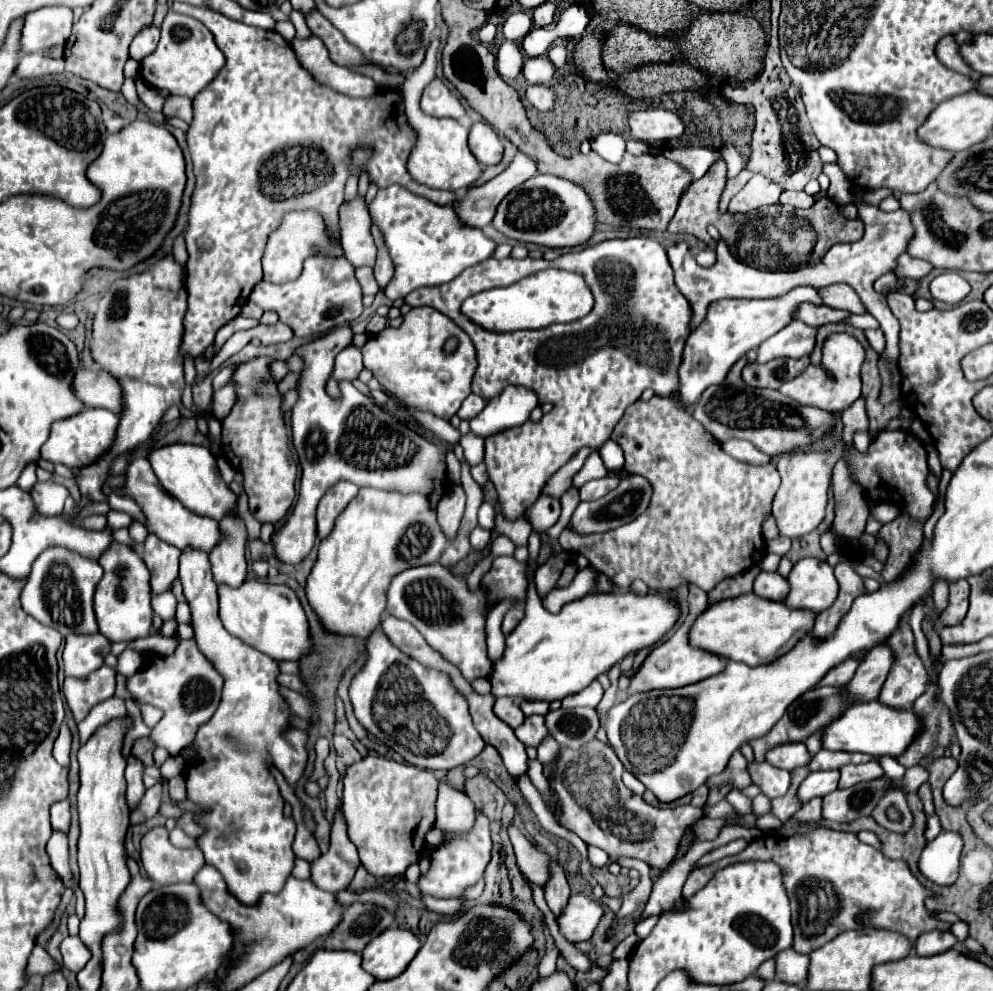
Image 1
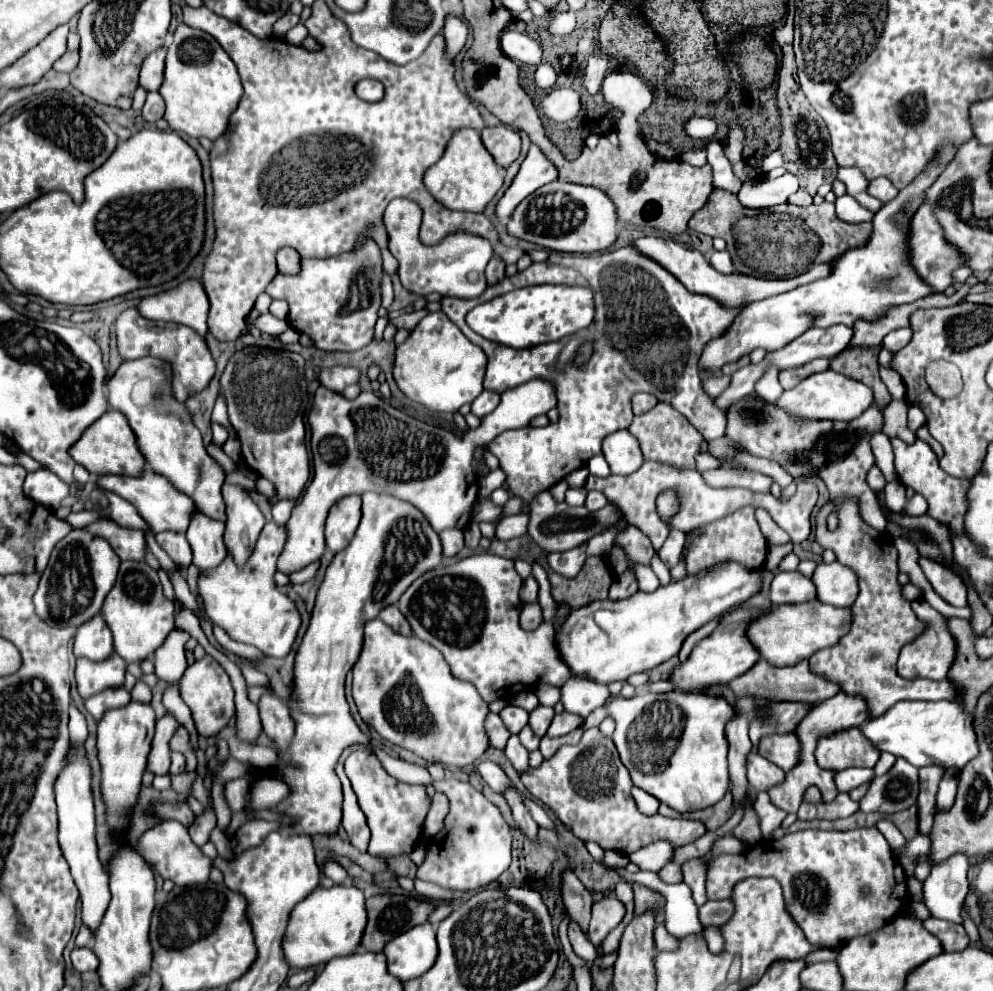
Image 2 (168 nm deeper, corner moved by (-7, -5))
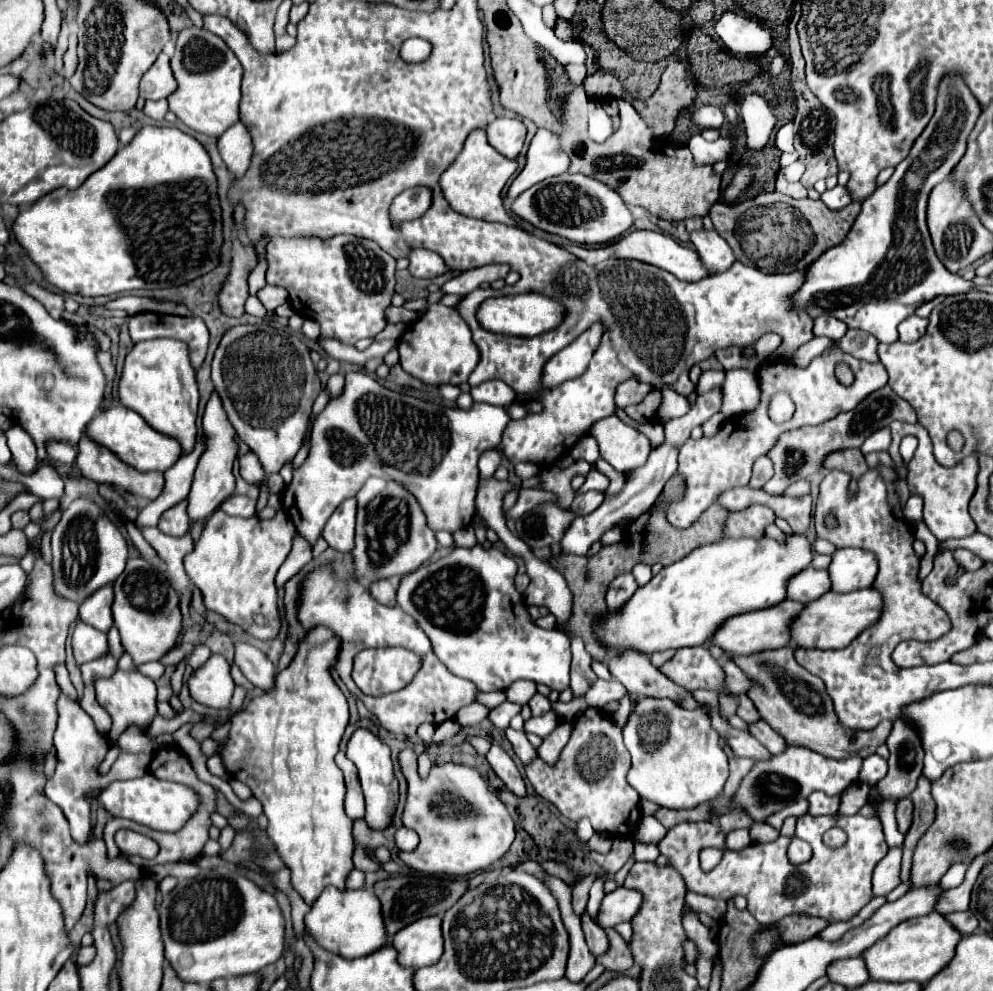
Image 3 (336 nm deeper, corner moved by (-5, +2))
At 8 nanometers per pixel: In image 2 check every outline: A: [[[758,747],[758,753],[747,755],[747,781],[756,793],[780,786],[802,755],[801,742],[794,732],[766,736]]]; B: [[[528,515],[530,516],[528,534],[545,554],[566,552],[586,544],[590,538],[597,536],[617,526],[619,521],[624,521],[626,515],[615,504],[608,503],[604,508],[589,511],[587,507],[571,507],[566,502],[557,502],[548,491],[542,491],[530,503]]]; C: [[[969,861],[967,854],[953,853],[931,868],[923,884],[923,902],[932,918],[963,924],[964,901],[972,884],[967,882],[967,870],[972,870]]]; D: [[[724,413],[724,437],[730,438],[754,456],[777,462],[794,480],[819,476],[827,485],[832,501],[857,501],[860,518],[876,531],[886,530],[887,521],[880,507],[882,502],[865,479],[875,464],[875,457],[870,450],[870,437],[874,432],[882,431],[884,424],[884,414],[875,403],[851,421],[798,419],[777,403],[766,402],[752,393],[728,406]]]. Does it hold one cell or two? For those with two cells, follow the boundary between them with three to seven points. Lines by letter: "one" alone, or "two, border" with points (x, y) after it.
A: two, border (758, 753), (772, 762), (786, 772)
B: one
C: one
D: one

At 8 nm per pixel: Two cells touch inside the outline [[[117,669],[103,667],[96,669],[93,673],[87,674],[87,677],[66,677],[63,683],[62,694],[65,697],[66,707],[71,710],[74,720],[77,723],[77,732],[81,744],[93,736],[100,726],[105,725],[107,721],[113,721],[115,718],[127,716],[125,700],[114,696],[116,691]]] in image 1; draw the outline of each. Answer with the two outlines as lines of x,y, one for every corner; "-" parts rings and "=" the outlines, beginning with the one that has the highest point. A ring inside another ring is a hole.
104,664
93,673
87,674
87,677
66,677
62,694
66,707
71,710
77,724
86,717
94,705
114,696
116,676
117,669
=
113,696
106,699
106,701
94,705
86,717
82,718
82,721
77,724
77,732
81,744
86,744
90,736
93,736
95,731
100,726
105,725
107,721
127,716
127,709
124,702
124,699

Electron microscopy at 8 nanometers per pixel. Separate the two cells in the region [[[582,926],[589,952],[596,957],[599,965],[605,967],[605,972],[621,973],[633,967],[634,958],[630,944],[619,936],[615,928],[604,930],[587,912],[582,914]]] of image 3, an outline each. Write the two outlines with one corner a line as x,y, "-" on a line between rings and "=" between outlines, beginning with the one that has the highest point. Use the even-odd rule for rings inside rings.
587,912
582,914
582,926
589,952
596,958
605,955
610,946
606,930
600,926
599,922
594,922
=
607,928
606,934
610,943
609,950
605,955
596,958
596,962
605,967
605,972
618,971
621,973
631,969
634,958
631,954
630,944
619,936
615,928

